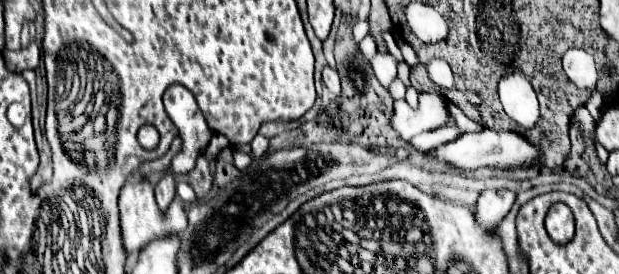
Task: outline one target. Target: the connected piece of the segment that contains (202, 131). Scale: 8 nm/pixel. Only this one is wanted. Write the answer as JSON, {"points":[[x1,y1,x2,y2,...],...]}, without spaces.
{"points":[[171,85,163,95,163,103,182,140,182,149,173,157,171,169,191,171,197,157,205,151,213,132,207,127,191,91,183,89,181,85]]}

